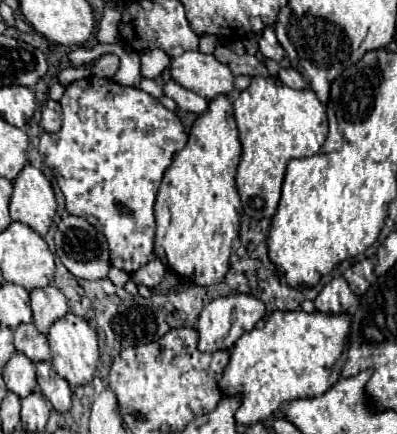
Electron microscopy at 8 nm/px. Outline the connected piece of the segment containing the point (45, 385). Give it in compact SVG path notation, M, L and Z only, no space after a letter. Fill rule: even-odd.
M37 362L37 382L39 388L43 392L43 396L53 404L55 410L59 412L67 412L71 408L71 388L65 382L65 378L61 378L51 362Z

